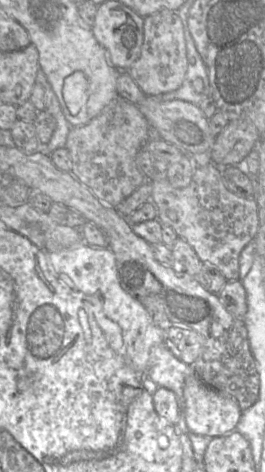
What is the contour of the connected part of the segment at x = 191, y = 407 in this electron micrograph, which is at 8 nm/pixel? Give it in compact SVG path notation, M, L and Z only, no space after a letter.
M190 375L185 379L181 411L184 428L187 431L211 439L235 431L242 412L235 399L211 389L196 375Z

